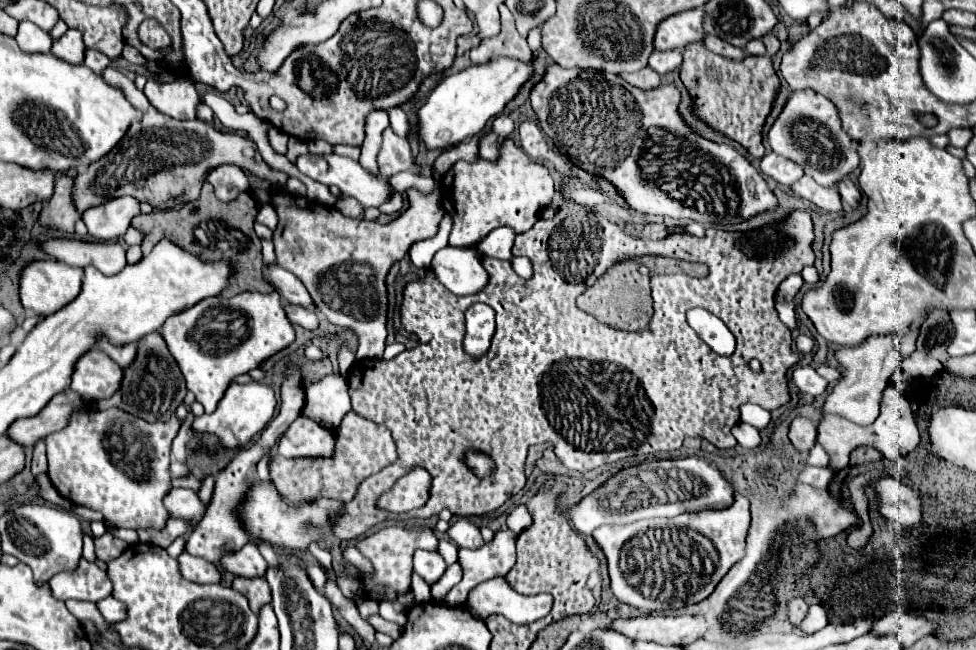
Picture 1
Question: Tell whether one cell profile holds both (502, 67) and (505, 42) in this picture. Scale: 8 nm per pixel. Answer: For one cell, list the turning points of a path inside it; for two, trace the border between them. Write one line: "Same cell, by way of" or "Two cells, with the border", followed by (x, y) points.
Two cells, with the border (472, 65), (481, 65), (482, 63), (489, 63), (492, 62), (494, 59), (500, 57), (514, 58), (524, 63), (529, 63), (530, 61), (532, 61)

